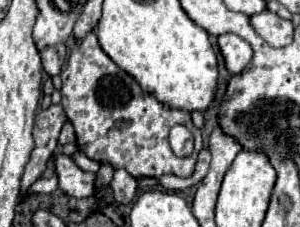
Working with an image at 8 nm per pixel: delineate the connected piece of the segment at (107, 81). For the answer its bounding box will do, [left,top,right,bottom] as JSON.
[62,33,202,177]

